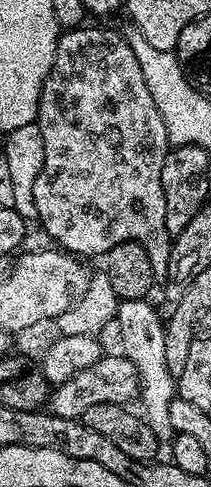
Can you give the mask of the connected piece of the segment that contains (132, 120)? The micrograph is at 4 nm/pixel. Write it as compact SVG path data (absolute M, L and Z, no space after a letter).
M82 24L76 28L66 29L58 37L51 72L41 86L41 103L37 106L36 124L43 138L43 166L34 186L36 221L41 222L46 236L53 241L50 243L56 244L60 249L74 256L86 256L85 254L104 256L111 248L115 248L115 244L139 242L147 252L147 256L151 256L154 279L165 280L169 277L169 261L171 260L171 248L173 247L171 236L167 232L163 184L161 183L163 160L169 155L171 149L167 128L163 124L163 116L159 116L159 108L155 108L155 100L151 100L147 80L143 80L143 68L139 68L139 60L135 60L135 52L131 48L128 37L124 33L122 35L116 34L113 30L104 30L101 26L89 25Z

